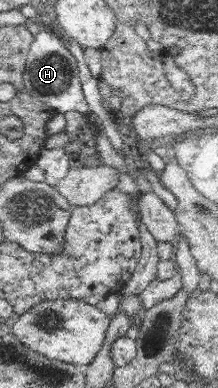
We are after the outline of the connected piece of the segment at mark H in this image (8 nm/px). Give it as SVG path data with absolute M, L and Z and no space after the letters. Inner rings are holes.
M50 30L39 31L30 44L30 52L26 60L26 70L23 75L25 90L37 101L48 104L57 113L89 111L77 70L76 59L71 55L67 45L58 34Z

